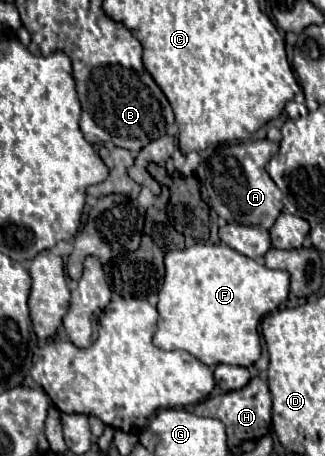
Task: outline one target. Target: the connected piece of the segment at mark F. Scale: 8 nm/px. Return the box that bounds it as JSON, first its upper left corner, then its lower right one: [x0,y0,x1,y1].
[154,244,290,367]

